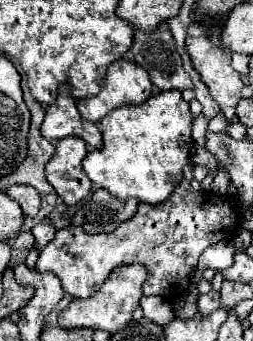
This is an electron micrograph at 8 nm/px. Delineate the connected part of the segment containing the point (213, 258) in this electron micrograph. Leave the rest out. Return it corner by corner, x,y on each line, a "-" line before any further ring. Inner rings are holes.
221,240
213,246
209,246
201,256
199,256
199,264
197,264
197,270
199,272
205,272
207,268
229,268
233,264
233,254
235,254
235,248
231,242
227,240

